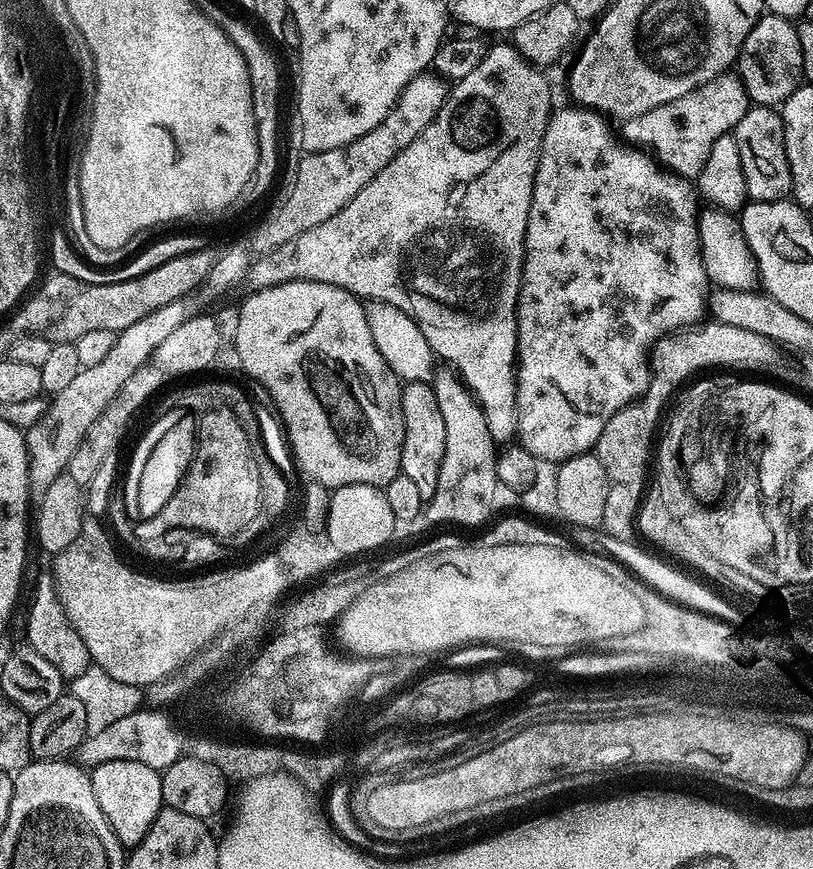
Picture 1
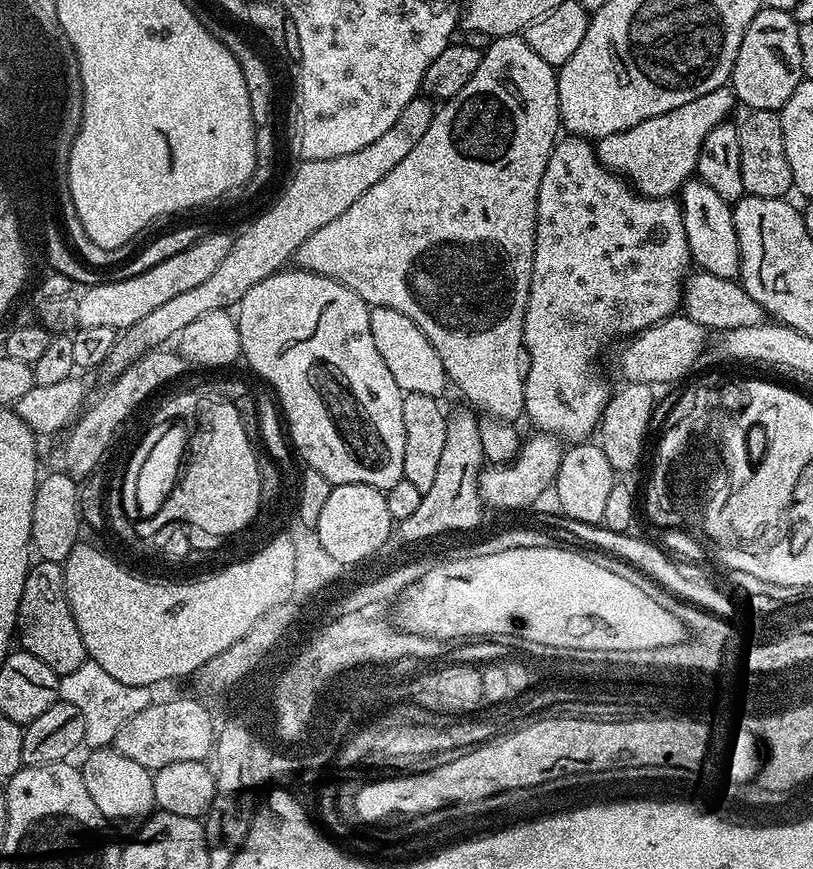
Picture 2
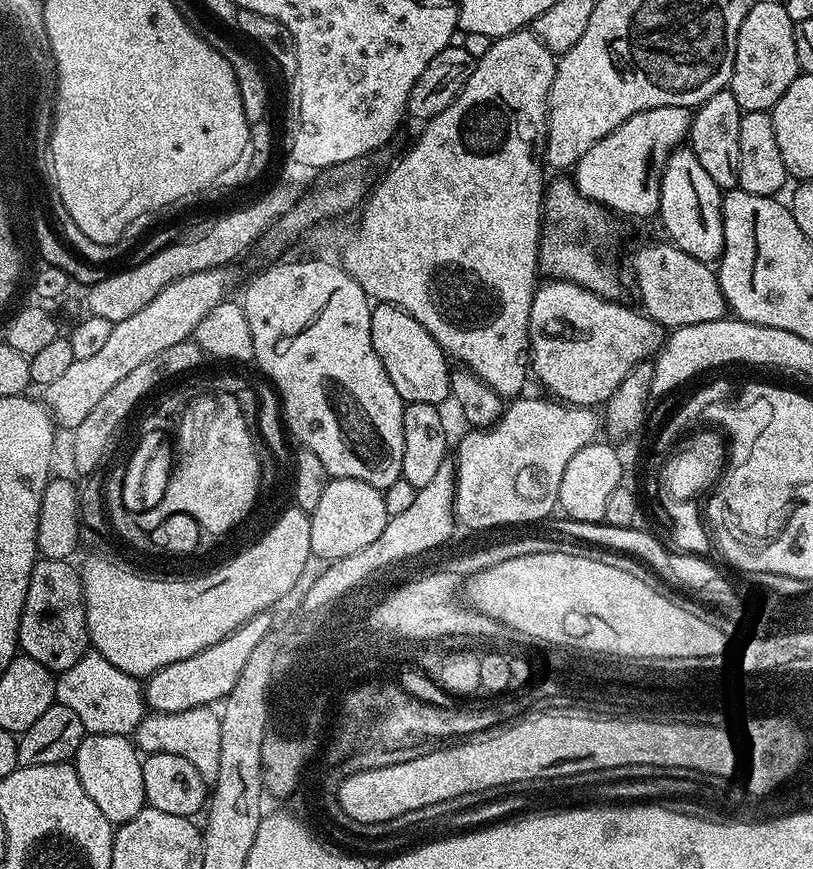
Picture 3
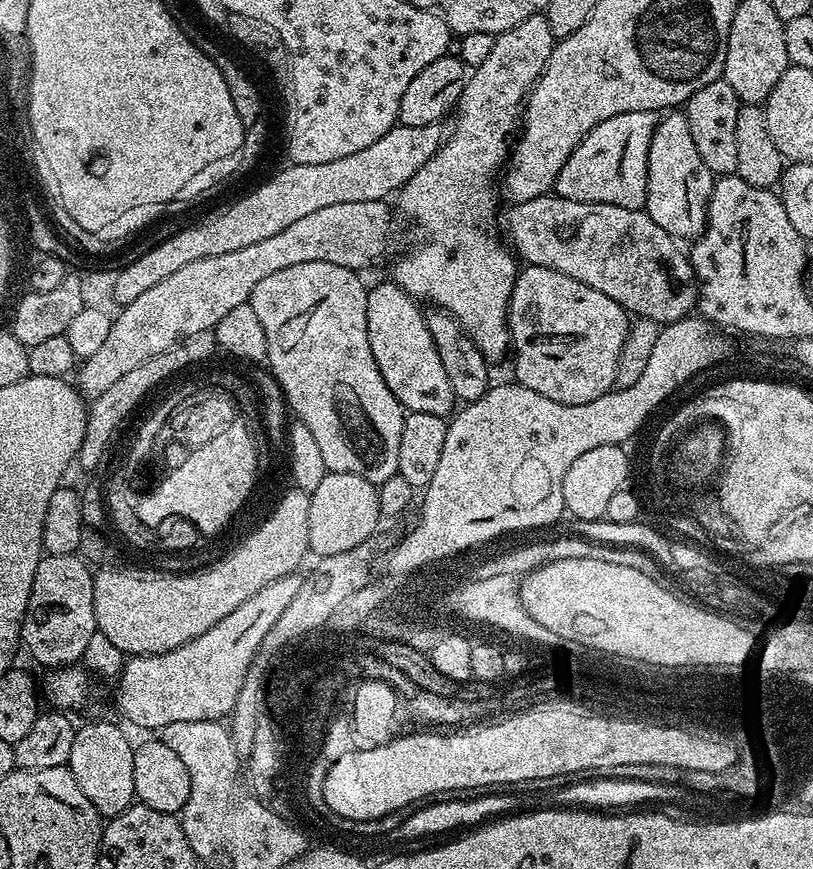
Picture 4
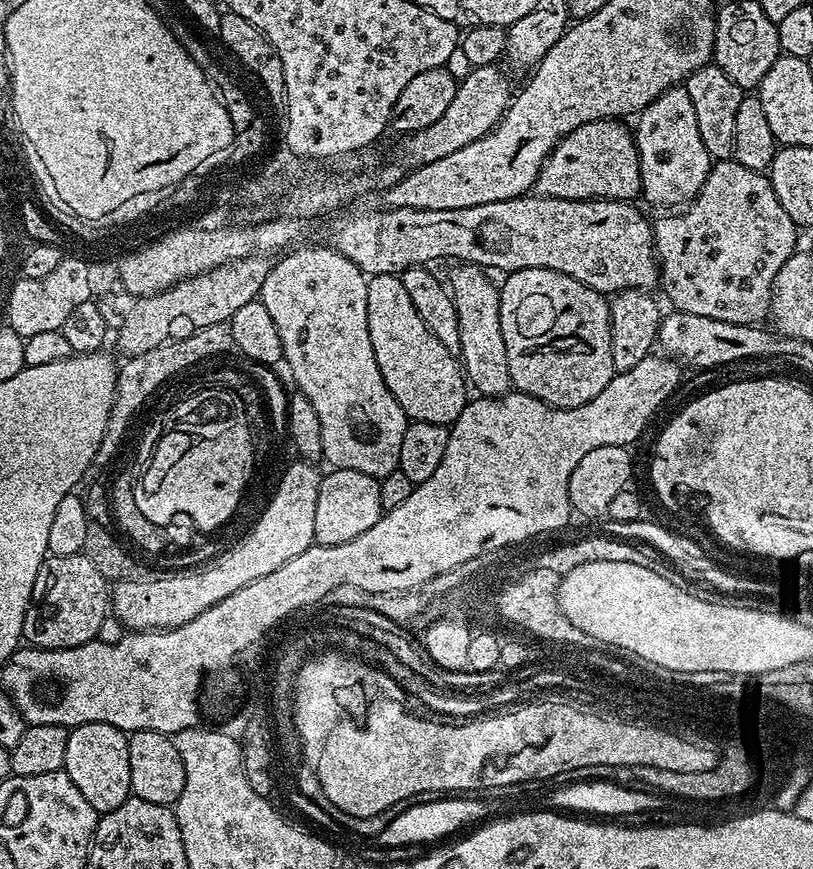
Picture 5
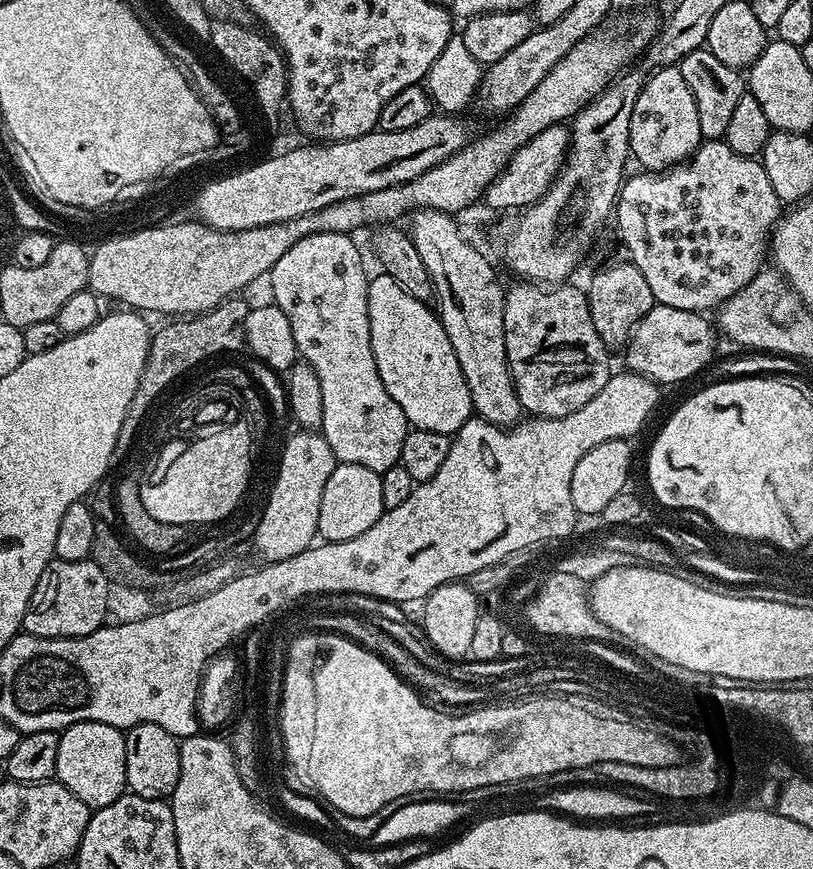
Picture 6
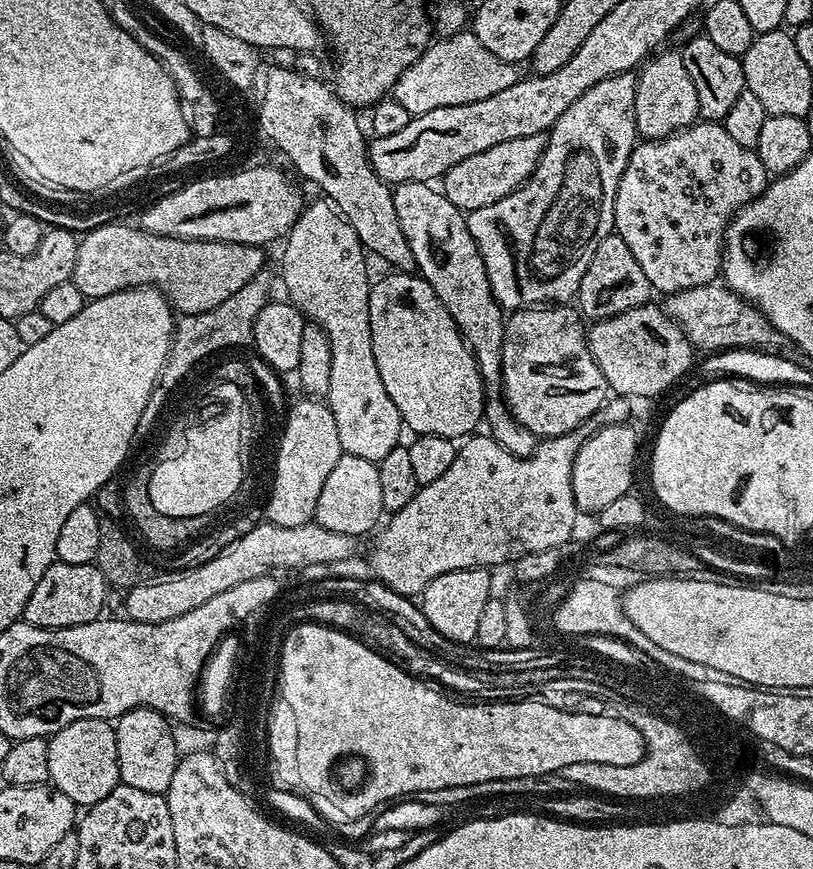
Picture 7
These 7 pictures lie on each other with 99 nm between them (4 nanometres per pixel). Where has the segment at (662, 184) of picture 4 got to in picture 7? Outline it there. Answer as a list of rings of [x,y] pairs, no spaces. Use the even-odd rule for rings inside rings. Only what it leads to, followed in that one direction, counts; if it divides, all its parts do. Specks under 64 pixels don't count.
[[[679,51],[655,53],[639,69],[636,78],[636,97],[634,98],[634,118],[636,131],[644,140],[661,140],[670,134],[689,128],[697,123],[698,94],[694,82],[686,70],[686,62]]]

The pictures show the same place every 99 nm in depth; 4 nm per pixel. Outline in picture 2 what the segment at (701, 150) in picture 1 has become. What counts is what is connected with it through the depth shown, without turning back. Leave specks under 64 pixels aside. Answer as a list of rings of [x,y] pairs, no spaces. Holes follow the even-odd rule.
[[[731,87],[710,90],[710,94],[702,94],[702,98],[686,102],[686,106],[646,118],[630,130],[603,136],[595,145],[596,157],[609,172],[629,181],[640,195],[675,197],[685,182],[693,179],[706,134],[710,134],[714,126],[725,123],[737,104]]]

